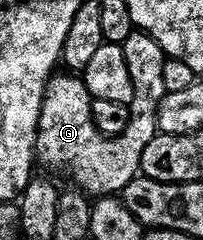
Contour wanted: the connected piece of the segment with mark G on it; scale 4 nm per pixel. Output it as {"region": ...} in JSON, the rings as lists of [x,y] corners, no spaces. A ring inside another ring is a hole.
{"region":[[[135,31],[122,41],[121,47],[134,88],[128,127],[124,127],[122,133],[107,137],[94,126],[88,87],[81,76],[70,71],[58,71],[51,76],[38,120],[38,138],[34,144],[37,164],[46,169],[63,169],[82,193],[94,199],[121,194],[125,185],[139,176],[140,155],[158,132],[158,108],[167,93],[164,87],[167,55],[160,43],[156,43],[152,35]]]}

